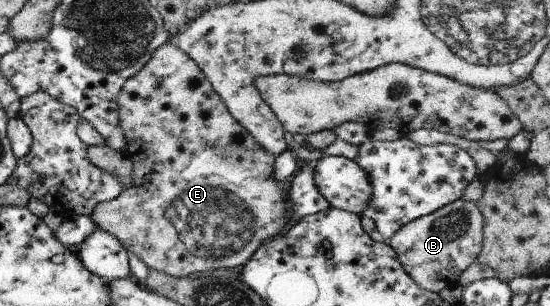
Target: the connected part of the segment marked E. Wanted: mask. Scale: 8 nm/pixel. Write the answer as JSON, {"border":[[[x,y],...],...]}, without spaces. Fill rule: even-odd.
{"border":[[[169,41],[165,42],[153,52],[151,59],[141,71],[127,78],[121,93],[118,95],[118,114],[123,135],[127,139],[157,139],[155,153],[161,155],[161,159],[153,165],[155,171],[149,171],[143,177],[141,185],[127,186],[115,199],[103,202],[95,207],[91,217],[99,229],[105,229],[111,235],[114,235],[127,251],[134,253],[148,268],[159,270],[169,276],[184,278],[204,275],[219,269],[219,267],[235,269],[235,267],[241,267],[241,265],[245,266],[263,241],[280,235],[290,225],[288,193],[281,187],[281,182],[273,177],[276,157],[264,147],[261,147],[247,129],[231,115],[224,101],[213,89],[211,82],[204,76],[201,68],[175,44]]]}

